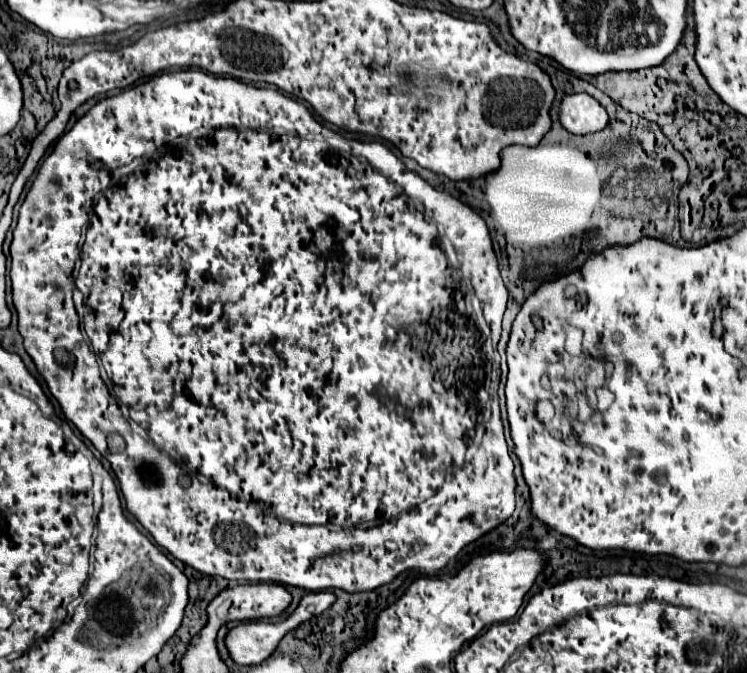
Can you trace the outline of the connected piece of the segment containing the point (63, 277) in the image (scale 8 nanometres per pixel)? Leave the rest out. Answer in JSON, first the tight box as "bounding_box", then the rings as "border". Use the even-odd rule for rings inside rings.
{"bounding_box":[9,70,515,592],"border":[[[179,70],[179,72],[159,74],[159,76],[153,76],[147,82],[141,82],[141,84],[137,84],[133,88],[127,88],[127,90],[119,92],[117,96],[111,96],[111,98],[105,98],[105,100],[97,102],[83,118],[77,120],[77,124],[67,134],[63,134],[57,140],[53,152],[41,164],[39,174],[37,174],[31,190],[27,192],[27,196],[25,196],[25,200],[21,204],[19,220],[17,220],[17,226],[13,230],[13,242],[11,242],[11,248],[9,248],[11,250],[11,272],[9,272],[9,276],[11,276],[11,292],[13,292],[13,304],[15,304],[15,310],[17,310],[17,316],[19,316],[19,332],[23,336],[27,354],[33,358],[39,374],[45,378],[47,388],[51,390],[55,400],[61,404],[63,414],[111,462],[111,468],[113,468],[115,476],[119,478],[121,492],[123,492],[125,502],[127,502],[127,510],[149,530],[149,534],[155,538],[155,542],[161,548],[171,552],[177,560],[185,562],[187,566],[191,566],[191,568],[195,568],[195,570],[199,570],[203,574],[209,574],[209,576],[223,576],[223,578],[229,578],[229,580],[247,580],[247,582],[277,582],[277,584],[287,584],[287,586],[299,586],[299,588],[305,588],[305,590],[311,590],[311,592],[331,590],[331,588],[341,588],[345,592],[367,592],[367,590],[375,590],[381,584],[391,582],[397,574],[401,574],[405,570],[411,570],[411,568],[421,570],[421,572],[437,572],[437,570],[441,570],[451,558],[455,558],[463,550],[463,546],[467,546],[469,542],[481,538],[483,534],[487,534],[489,530],[493,530],[495,526],[505,522],[515,510],[515,476],[513,476],[513,468],[515,466],[513,466],[513,460],[511,460],[505,440],[500,407],[491,408],[491,396],[487,392],[487,386],[489,386],[493,356],[491,356],[491,352],[485,350],[485,340],[489,340],[489,328],[495,347],[500,340],[501,318],[503,318],[505,304],[507,304],[507,288],[505,288],[505,284],[501,280],[501,274],[499,274],[499,268],[497,268],[497,258],[495,258],[495,252],[493,252],[493,246],[491,246],[491,236],[489,236],[487,224],[477,214],[477,211],[461,200],[453,198],[446,191],[429,186],[417,172],[407,170],[405,164],[381,142],[359,142],[359,140],[347,138],[347,144],[349,144],[351,150],[333,150],[325,140],[313,140],[309,134],[321,134],[323,138],[337,136],[337,132],[325,128],[323,124],[319,124],[311,116],[311,112],[309,112],[309,108],[307,108],[305,103],[291,100],[289,96],[285,96],[279,90],[249,86],[249,84],[245,84],[241,80],[211,76],[211,74],[201,72],[201,70]],[[97,192],[99,192],[101,198],[93,204],[93,196]],[[85,220],[89,220],[89,226],[87,226],[87,232],[85,232],[85,242],[81,246],[81,268],[79,268],[79,274],[75,278],[75,286],[85,296],[85,306],[87,306],[87,314],[83,318],[85,332],[87,332],[87,336],[91,340],[93,352],[103,360],[103,366],[105,366],[107,376],[109,376],[109,380],[113,384],[113,394],[115,396],[109,392],[109,388],[101,380],[101,368],[97,364],[97,356],[93,356],[93,352],[89,350],[89,346],[87,346],[87,342],[85,342],[85,338],[81,334],[81,323],[77,312],[75,312],[75,306],[73,306],[73,298],[71,298],[71,294],[75,290],[73,288],[73,270],[75,270],[75,262],[77,262],[77,256],[79,256],[79,238],[82,238],[82,228]],[[481,316],[484,316],[487,324],[489,324],[487,330],[485,330],[485,326],[483,326],[483,330],[479,330],[479,326],[473,324]],[[117,400],[121,400],[129,408],[129,416],[139,426],[143,426],[147,430],[147,440],[131,430],[131,424],[121,414],[121,408],[119,408]],[[479,422],[483,422],[485,432],[483,432],[483,438],[479,440],[477,448],[473,450],[473,448],[469,448],[469,438],[473,438]],[[113,436],[121,436],[123,438],[125,446],[121,450],[113,450],[111,448],[111,438]],[[451,470],[453,470],[453,476],[449,478],[449,490],[447,490],[446,497],[445,488],[441,488],[441,486],[445,482],[445,476]],[[419,504],[424,504],[427,507],[439,506],[433,506],[433,514],[417,514],[417,516],[403,514],[401,516],[401,512],[407,512],[407,510],[411,510],[411,508],[415,508]]]}

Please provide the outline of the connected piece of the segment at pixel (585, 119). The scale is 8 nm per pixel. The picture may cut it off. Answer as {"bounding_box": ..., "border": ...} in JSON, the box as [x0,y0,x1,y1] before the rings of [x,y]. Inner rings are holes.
{"bounding_box":[559,94,607,134],"border":[[[567,94],[559,106],[559,122],[571,134],[591,134],[605,128],[607,112],[589,94]]]}

